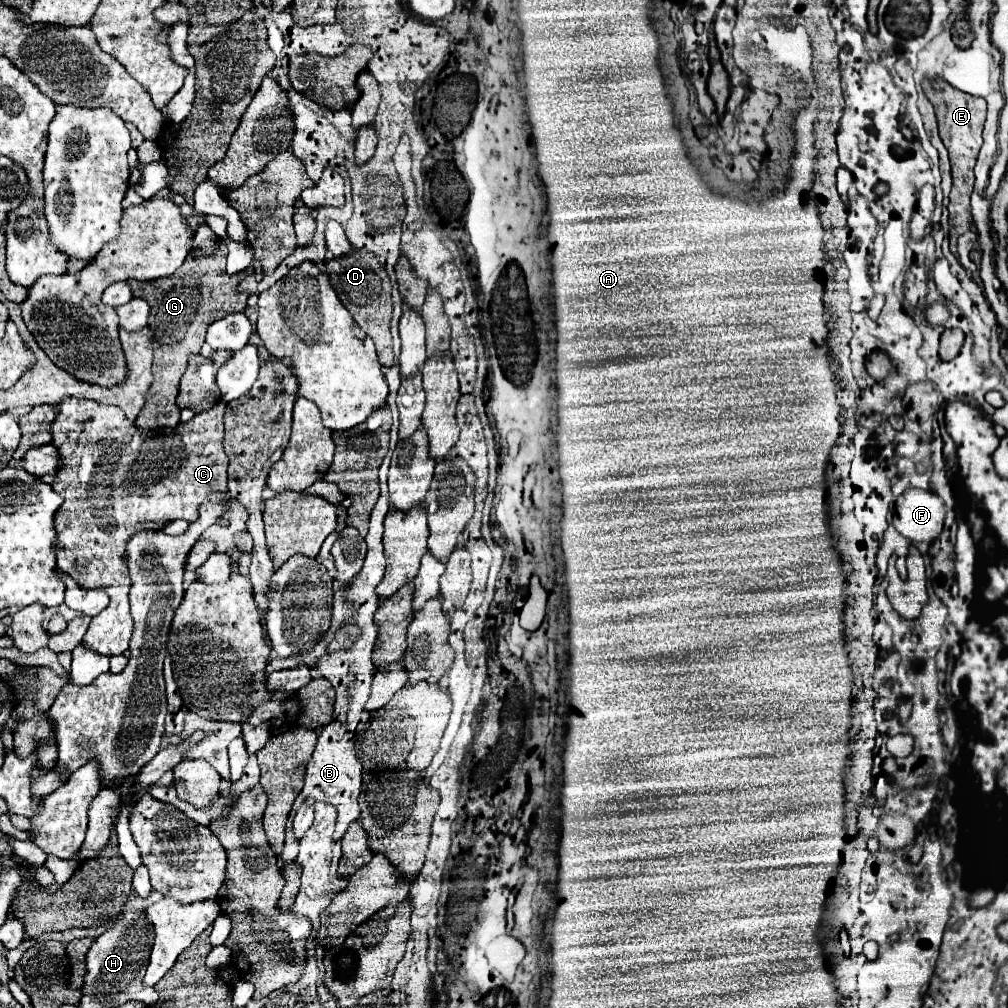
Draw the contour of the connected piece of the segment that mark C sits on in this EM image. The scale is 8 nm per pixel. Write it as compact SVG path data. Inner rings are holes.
M67 398L59 404L57 418L51 426L53 444L59 448L63 470L67 476L59 476L59 484L53 484L55 492L65 498L63 506L55 514L57 530L57 568L67 572L81 588L97 588L109 594L110 605L93 617L85 644L105 656L119 656L129 648L133 620L129 614L129 572L123 560L127 540L141 530L161 530L171 520L183 518L187 522L197 520L197 508L203 498L223 498L227 494L227 454L223 452L223 414L225 402L215 404L211 410L195 414L187 424L179 424L173 430L141 430L119 408L101 406L93 400Z

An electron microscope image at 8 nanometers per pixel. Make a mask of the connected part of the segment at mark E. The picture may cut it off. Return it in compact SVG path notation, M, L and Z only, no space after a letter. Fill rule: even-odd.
M925 78L921 82L925 96L929 98L929 102L935 106L937 112L937 120L939 120L939 136L945 144L945 148L949 150L949 158L951 158L951 176L953 176L953 190L949 194L949 238L951 238L951 248L957 248L957 238L965 232L971 230L971 210L969 210L969 196L973 190L973 166L979 154L979 148L983 144L981 138L981 130L983 130L983 122L985 122L985 100L965 94L957 88L953 88L951 84L947 84L941 78Z

